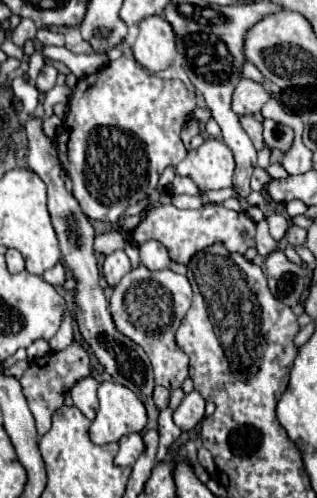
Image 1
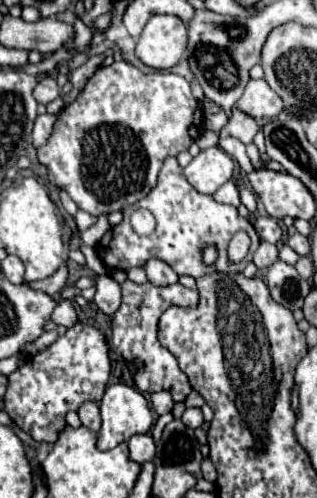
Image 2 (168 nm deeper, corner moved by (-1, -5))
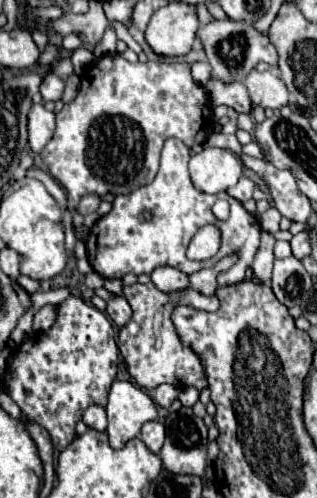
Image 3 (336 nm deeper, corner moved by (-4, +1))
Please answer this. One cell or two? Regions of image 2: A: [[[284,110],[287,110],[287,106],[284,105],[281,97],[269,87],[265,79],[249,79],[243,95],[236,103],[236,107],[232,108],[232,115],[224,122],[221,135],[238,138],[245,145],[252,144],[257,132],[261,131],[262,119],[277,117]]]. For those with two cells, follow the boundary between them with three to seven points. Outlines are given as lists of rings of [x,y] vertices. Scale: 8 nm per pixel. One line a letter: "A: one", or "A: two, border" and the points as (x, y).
A: two, border (235, 107), (248, 115), (260, 122)

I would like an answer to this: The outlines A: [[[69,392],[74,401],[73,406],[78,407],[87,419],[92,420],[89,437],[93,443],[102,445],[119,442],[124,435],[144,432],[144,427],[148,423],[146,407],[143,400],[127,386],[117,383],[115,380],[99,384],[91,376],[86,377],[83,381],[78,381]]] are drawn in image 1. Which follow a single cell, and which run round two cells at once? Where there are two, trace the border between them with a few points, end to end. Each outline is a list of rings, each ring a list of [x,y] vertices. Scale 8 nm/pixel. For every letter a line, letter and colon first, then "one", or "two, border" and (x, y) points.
A: two, border (99, 384), (96, 389), (98, 407), (92, 420)

